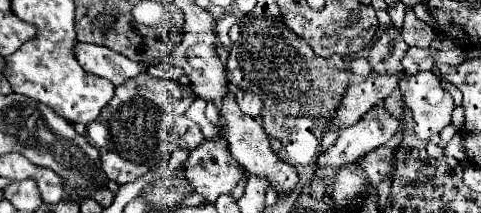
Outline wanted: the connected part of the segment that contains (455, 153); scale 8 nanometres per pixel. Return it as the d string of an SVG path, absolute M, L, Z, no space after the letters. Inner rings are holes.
M456 135L448 145L446 145L446 155L450 155L450 157L456 157L456 159L460 159L460 157L464 157L464 145L462 145L462 139L460 139L460 135Z

